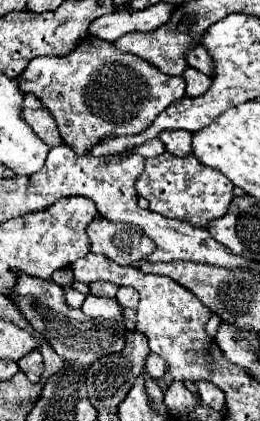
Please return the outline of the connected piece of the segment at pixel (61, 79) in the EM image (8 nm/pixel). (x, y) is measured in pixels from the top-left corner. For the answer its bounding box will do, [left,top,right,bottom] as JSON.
[19,37,185,155]

